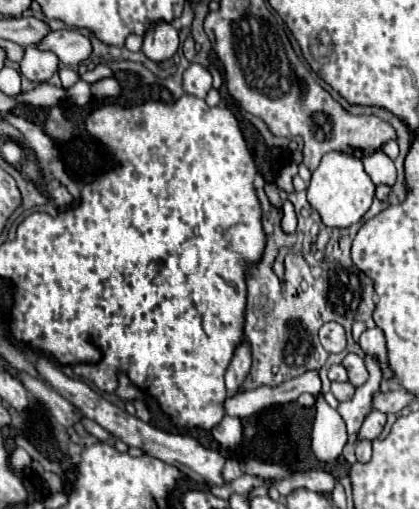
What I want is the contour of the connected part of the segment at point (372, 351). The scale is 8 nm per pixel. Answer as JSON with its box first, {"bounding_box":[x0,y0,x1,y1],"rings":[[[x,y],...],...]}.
{"bounding_box":[358,327,394,379],"rings":[[[378,327],[366,329],[360,335],[358,345],[362,347],[362,351],[368,357],[374,357],[380,363],[380,371],[384,373],[384,379],[392,379],[394,377],[392,369],[386,365],[388,363],[388,357],[386,357],[386,337],[384,337],[384,331],[382,329],[378,329]]]}

